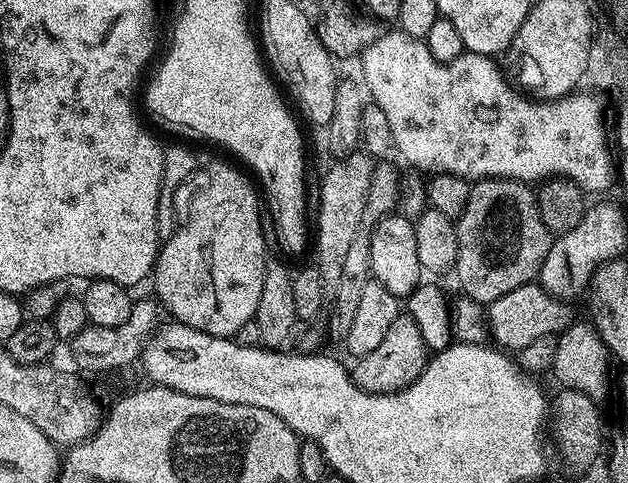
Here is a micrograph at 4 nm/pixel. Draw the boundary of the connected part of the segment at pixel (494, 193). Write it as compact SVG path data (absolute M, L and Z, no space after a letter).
M480 178L470 187L468 192L468 202L465 204L464 212L457 219L455 231L457 232L457 260L455 261L454 277L459 277L459 286L464 295L478 302L490 304L505 292L513 292L513 288L532 285L538 279L541 272L541 264L545 264L545 256L549 256L549 248L553 241L553 235L546 230L545 224L541 222L539 215L539 203L536 202L536 191L528 183L514 182L512 178Z

